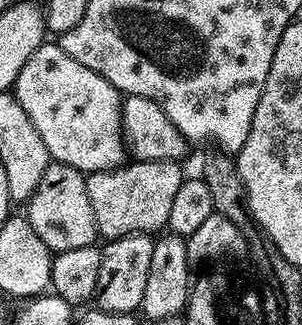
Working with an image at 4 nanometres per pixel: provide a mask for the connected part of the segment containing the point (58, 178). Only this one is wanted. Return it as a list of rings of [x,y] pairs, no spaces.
[[[49,160],[46,175],[31,199],[26,202],[26,216],[30,227],[38,231],[42,243],[51,249],[53,254],[62,251],[75,251],[78,247],[96,245],[98,234],[94,207],[90,207],[90,195],[86,191],[86,177],[79,169],[70,167],[61,161]]]

